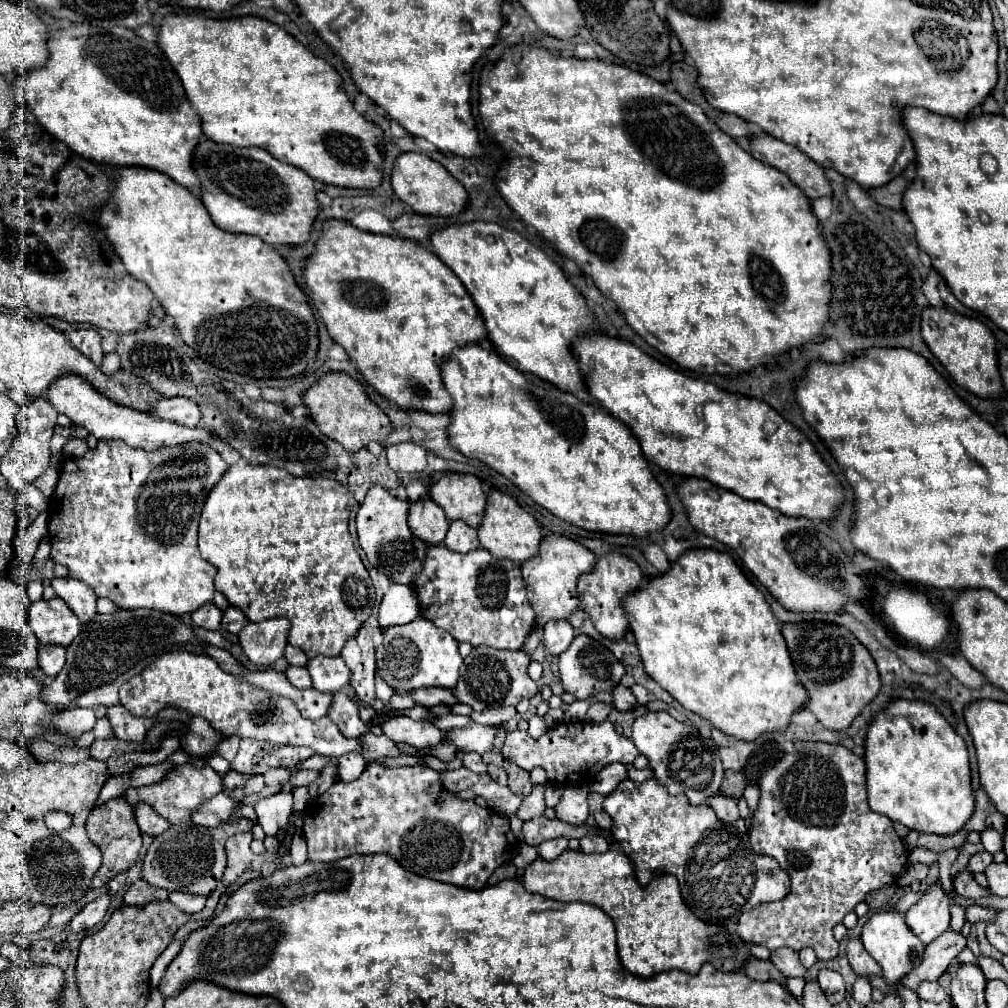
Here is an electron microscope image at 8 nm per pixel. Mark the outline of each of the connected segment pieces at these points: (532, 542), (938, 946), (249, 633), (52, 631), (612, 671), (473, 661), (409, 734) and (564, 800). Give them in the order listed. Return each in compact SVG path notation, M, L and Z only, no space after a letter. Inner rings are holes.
M492 491L492 493L488 493L488 507L486 507L484 521L478 527L478 537L480 537L480 547L488 549L494 557L510 559L520 565L528 557L538 555L542 531L540 531L538 521L528 511L524 511L510 495Z
M948 929L946 933L942 933L942 937L926 945L922 963L912 967L902 979L898 979L894 987L896 989L906 987L906 989L916 991L922 981L938 981L938 977L946 971L946 967L964 947L966 947L966 939L960 933L954 933Z
M266 619L262 623L248 623L238 633L238 643L254 665L272 665L284 655L290 623L282 619Z
M40 599L28 609L28 623L40 643L54 643L68 647L80 633L80 621L70 607L60 599Z
M578 635L572 641L572 645L558 657L558 667L564 691L574 695L576 699L588 699L590 695L600 691L612 691L614 685L618 685L622 675L626 673L624 665L614 657L614 653L588 635Z
M474 647L464 659L460 679L454 687L454 695L460 703L472 709L488 709L498 705L518 705L522 699L532 699L538 693L536 683L528 677L530 657L522 651L506 651L494 647Z
M390 717L382 723L382 731L396 743L406 743L416 749L428 749L442 743L444 733L428 721L414 721L410 717Z
M572 785L572 787L566 787L558 805L554 807L556 811L556 817L564 823L570 823L570 825L584 825L586 817L588 817L588 787L584 785Z

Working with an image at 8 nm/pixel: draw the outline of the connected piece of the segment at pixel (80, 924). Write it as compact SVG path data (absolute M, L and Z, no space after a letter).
M102 895L94 901L90 901L88 905L84 905L70 921L72 931L86 931L92 929L94 925L98 925L102 921L102 917L106 915L106 909L110 905L110 895Z

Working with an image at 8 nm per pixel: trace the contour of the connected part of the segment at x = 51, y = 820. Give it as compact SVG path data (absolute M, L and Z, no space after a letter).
M48 811L44 815L44 821L46 821L46 826L56 833L60 833L67 829L72 822L72 817L66 815L64 811Z

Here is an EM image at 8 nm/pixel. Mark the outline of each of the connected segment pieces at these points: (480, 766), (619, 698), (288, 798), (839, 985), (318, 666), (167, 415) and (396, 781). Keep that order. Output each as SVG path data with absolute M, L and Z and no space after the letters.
M466 753L464 755L464 767L474 773L488 773L488 765L482 761L478 753Z
M618 685L614 691L612 691L612 695L614 695L614 707L618 709L618 711L622 711L622 713L626 713L626 711L632 711L638 703L636 703L636 697L632 695L632 691L628 689L628 687L624 687L624 685Z
M276 793L266 799L260 799L254 805L258 813L258 823L262 825L266 835L276 835L282 827L286 827L292 815L292 795L290 793Z
M822 969L820 975L818 975L818 983L820 983L824 995L828 997L828 1001L830 1001L832 1005L838 1005L838 1003L844 1001L846 989L844 989L844 979L842 979L840 973Z
M318 655L308 661L308 671L312 677L312 687L322 693L336 693L342 691L350 683L350 669L346 667L344 659Z
M174 397L174 399L160 399L150 411L150 415L164 419L164 421L172 421L178 425L186 425L186 427L196 427L200 421L200 409L194 401L186 399L186 397Z
M368 763L364 773L356 781L334 781L328 791L312 799L312 803L308 805L304 815L308 859L328 863L354 853L390 853L404 869L416 875L464 889L486 887L492 871L502 863L512 861L516 853L516 837L510 828L509 818L481 808L474 800L458 799L444 791L440 791L440 799L438 791L440 775L430 767L416 765L388 769L380 763Z

